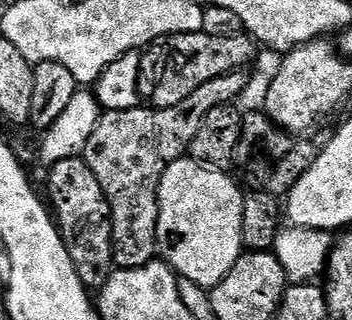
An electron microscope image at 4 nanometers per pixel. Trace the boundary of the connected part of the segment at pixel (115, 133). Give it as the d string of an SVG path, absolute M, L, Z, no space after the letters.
M243 69L231 71L201 85L185 97L181 107L140 105L128 111L100 114L97 129L93 129L81 158L93 169L93 177L97 177L109 201L116 268L143 267L156 258L161 177L173 161L190 152L201 121L214 107L236 102L234 99L247 87L247 73Z

